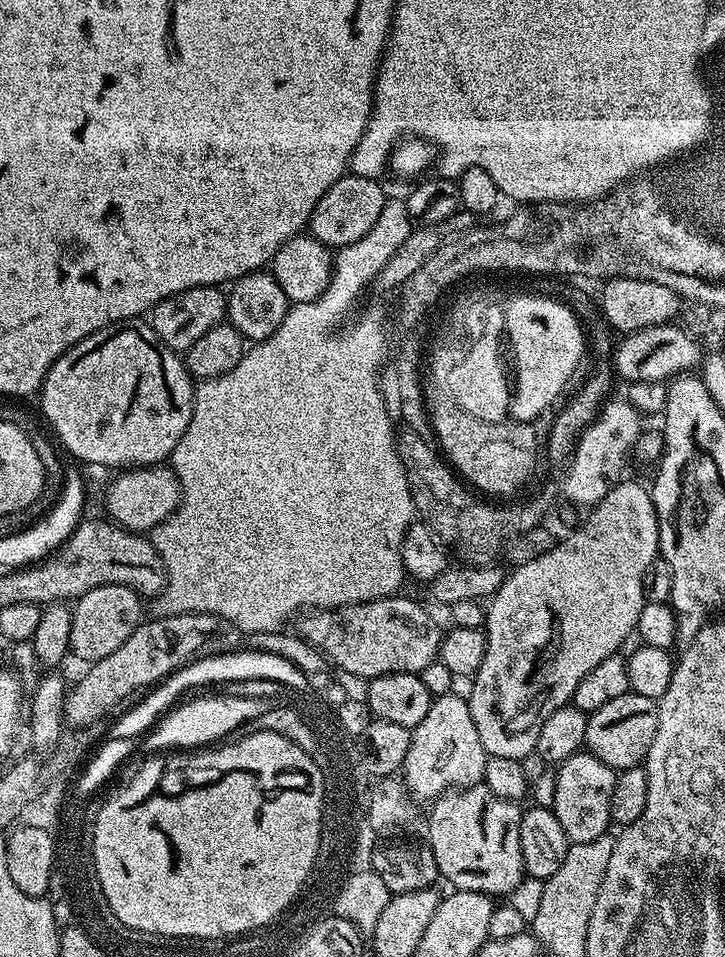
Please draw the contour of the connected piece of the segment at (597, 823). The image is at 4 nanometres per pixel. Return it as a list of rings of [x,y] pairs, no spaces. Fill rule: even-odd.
[[[587,750],[574,753],[560,761],[555,769],[557,789],[554,791],[552,812],[562,822],[566,838],[573,844],[591,842],[609,831],[612,824],[610,793],[614,791],[617,769],[606,766],[598,757]]]

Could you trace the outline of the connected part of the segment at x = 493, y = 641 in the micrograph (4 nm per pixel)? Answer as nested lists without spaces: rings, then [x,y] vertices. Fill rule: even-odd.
[[[627,478],[621,479],[615,486],[605,494],[591,509],[588,521],[584,525],[573,527],[572,532],[561,544],[553,546],[549,552],[544,552],[541,556],[536,556],[533,560],[528,560],[525,564],[520,564],[504,581],[500,584],[500,589],[496,592],[496,597],[486,608],[486,654],[482,658],[482,666],[471,677],[472,693],[467,693],[466,699],[470,706],[470,718],[474,718],[474,727],[478,729],[478,738],[482,746],[487,750],[489,756],[498,758],[514,758],[520,761],[523,756],[535,752],[538,734],[542,734],[542,722],[554,714],[554,710],[565,707],[571,701],[574,690],[578,690],[578,682],[598,666],[598,662],[606,662],[606,658],[617,655],[621,651],[620,647],[631,637],[636,630],[638,614],[642,614],[644,605],[644,591],[642,590],[642,578],[646,574],[646,566],[658,558],[660,550],[660,531],[658,530],[658,518],[656,517],[656,507],[652,501],[651,491],[640,484],[635,484]]]

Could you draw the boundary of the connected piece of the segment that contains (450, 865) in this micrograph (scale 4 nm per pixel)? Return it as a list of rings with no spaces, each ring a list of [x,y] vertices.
[[[483,782],[472,784],[469,788],[453,788],[442,793],[437,800],[431,801],[428,812],[428,843],[426,848],[432,852],[434,862],[437,863],[439,875],[445,880],[448,879],[452,883],[451,887],[456,890],[470,890],[471,892],[481,892],[493,898],[504,898],[507,892],[512,892],[520,884],[520,879],[525,879],[524,863],[522,862],[522,846],[520,845],[520,817],[522,808],[519,803],[507,800],[506,798],[498,798],[498,794],[494,794]]]

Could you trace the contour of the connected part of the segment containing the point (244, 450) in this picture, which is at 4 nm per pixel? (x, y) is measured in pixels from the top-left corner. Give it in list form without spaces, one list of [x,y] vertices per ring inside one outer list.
[[[385,199],[384,209],[378,214],[378,220],[374,222],[374,226],[362,238],[358,238],[353,244],[347,244],[344,248],[339,249],[335,253],[332,262],[332,277],[328,279],[326,290],[316,300],[304,301],[301,304],[292,304],[288,309],[288,313],[282,318],[282,324],[278,326],[278,330],[274,330],[274,334],[270,338],[253,343],[251,347],[245,351],[244,357],[238,362],[238,366],[234,366],[234,370],[230,370],[226,374],[222,374],[218,378],[210,378],[209,380],[199,381],[194,388],[194,399],[192,402],[192,417],[190,418],[190,426],[186,430],[186,434],[182,434],[182,438],[178,442],[178,446],[174,446],[170,457],[170,466],[174,470],[174,474],[180,483],[180,505],[167,516],[159,526],[153,528],[150,533],[150,539],[154,550],[158,550],[158,554],[164,563],[164,575],[166,583],[163,592],[160,593],[155,601],[156,612],[173,616],[174,614],[182,614],[183,612],[209,612],[220,617],[221,621],[237,624],[241,628],[241,633],[250,632],[274,632],[285,627],[284,624],[293,619],[294,614],[301,610],[319,610],[321,608],[340,608],[343,604],[361,604],[367,600],[381,600],[383,596],[395,596],[401,591],[402,585],[406,580],[406,573],[402,566],[402,558],[400,557],[400,547],[402,546],[402,538],[406,534],[406,530],[414,522],[416,516],[416,507],[412,501],[410,494],[410,482],[406,478],[406,470],[400,465],[400,456],[396,452],[396,438],[394,435],[394,427],[392,428],[392,416],[388,413],[388,408],[384,405],[384,396],[380,393],[380,384],[382,388],[382,369],[385,367],[385,353],[383,351],[383,337],[381,329],[375,318],[364,320],[361,324],[352,324],[349,328],[344,328],[340,332],[339,324],[348,316],[348,311],[356,304],[356,299],[363,294],[368,288],[368,283],[375,281],[380,273],[389,267],[388,264],[392,260],[392,255],[403,246],[408,240],[414,228],[414,222],[408,213],[408,205],[403,199],[392,200]]]

